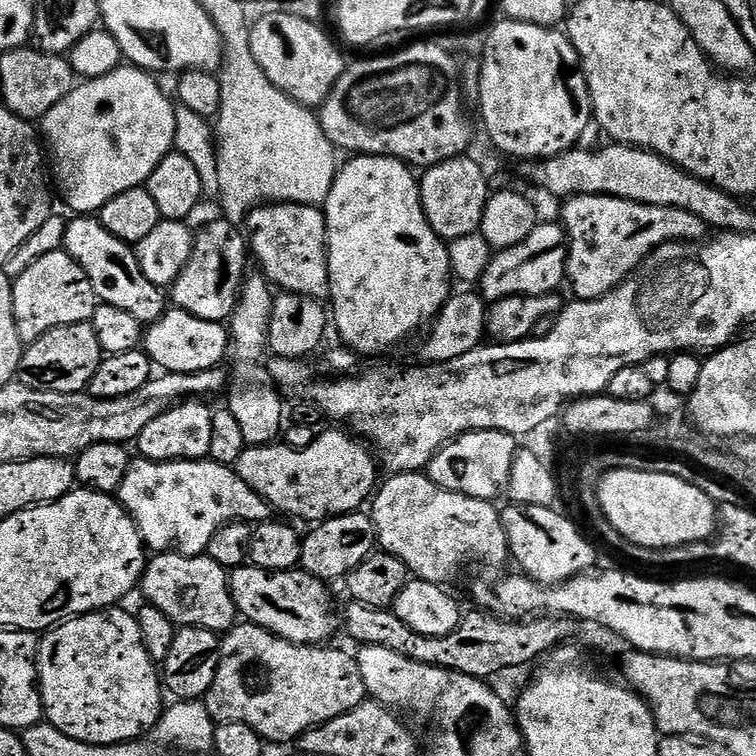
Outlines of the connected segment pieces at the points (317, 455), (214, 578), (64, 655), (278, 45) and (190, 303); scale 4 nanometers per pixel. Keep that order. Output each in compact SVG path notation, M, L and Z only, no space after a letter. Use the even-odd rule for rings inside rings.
M344 430L336 431L340 432L321 431L316 441L305 448L289 448L283 442L245 447L243 454L234 465L234 470L242 478L242 482L250 486L250 490L257 492L268 503L269 509L276 511L277 508L288 516L297 516L300 520L312 520L311 522L323 522L329 517L343 516L346 512L357 511L361 507L360 503L364 499L365 503L377 487L378 464L369 445L363 439Z
M166 552L153 555L144 570L143 588L148 599L145 601L166 613L177 626L205 628L217 634L227 634L238 623L229 569L214 562L207 554L179 556L176 552Z
M113 606L99 612L88 612L85 616L73 616L71 620L47 629L38 640L36 675L47 723L70 738L78 738L78 742L106 746L138 740L151 733L162 715L162 676L157 661L150 658L142 642L139 619L122 609Z
M283 10L277 12L268 12L260 21L251 25L250 50L254 54L254 62L262 66L262 74L282 94L286 94L294 102L298 102L304 108L313 110L319 109L324 99L330 94L330 90L338 82L338 78L346 67L346 59L342 53L336 49L336 44L319 28L318 23L311 19L295 17L294 14L288 14Z
M223 218L210 221L201 232L195 233L190 260L182 266L182 272L170 286L171 303L194 318L227 321L236 308L240 286L249 271L248 260L250 264L250 248L245 233Z

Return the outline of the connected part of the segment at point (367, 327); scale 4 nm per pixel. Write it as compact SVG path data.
M356 154L349 160L352 161L345 168L343 165L337 171L334 186L322 205L328 224L330 320L334 332L336 328L344 339L341 341L353 352L361 357L376 356L402 343L411 332L419 333L422 325L431 321L453 291L454 277L447 243L434 234L422 210L417 173L393 156Z

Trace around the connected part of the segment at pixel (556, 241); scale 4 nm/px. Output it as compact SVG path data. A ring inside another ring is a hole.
M537 223L536 229L518 246L501 248L486 266L478 285L485 301L495 302L511 296L546 296L557 291L556 287L566 280L568 245L566 233L559 223Z

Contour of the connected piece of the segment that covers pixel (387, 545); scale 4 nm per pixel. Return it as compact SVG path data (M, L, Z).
M423 471L397 472L387 479L375 489L370 500L376 539L383 551L406 562L415 579L444 586L459 574L467 560L477 560L480 564L509 563L504 518L493 501L446 490Z

